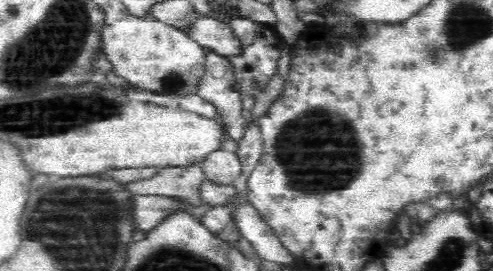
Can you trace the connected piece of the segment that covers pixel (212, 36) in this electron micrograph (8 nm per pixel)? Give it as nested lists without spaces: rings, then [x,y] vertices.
[[[200,16],[189,35],[206,50],[226,58],[240,58],[244,54],[242,42],[228,23]]]

